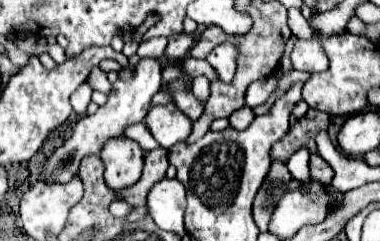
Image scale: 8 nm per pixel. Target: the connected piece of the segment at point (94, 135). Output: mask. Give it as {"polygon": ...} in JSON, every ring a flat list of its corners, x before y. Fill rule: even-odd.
{"polygon":[[139,59,137,67,135,67,135,75,129,81,113,83,107,103,103,107,99,107,95,115,85,115,79,119,73,135,47,159,41,179,43,181,61,181,61,183,71,181,71,177,79,171,79,163,85,155,99,153,101,147,105,145,105,141,109,141,113,137,121,137,123,129,127,125,143,121,151,107,151,97,161,87,161,71,163,71,163,67,161,67,159,59]]}

